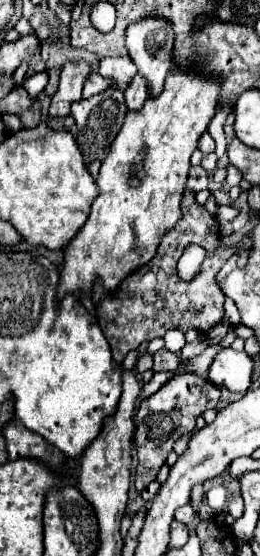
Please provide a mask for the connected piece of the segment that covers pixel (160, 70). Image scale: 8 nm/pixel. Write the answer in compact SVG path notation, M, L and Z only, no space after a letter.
M148 17L128 27L126 49L138 67L138 75L146 81L150 97L162 93L164 79L170 69L172 43L174 31L164 19Z

